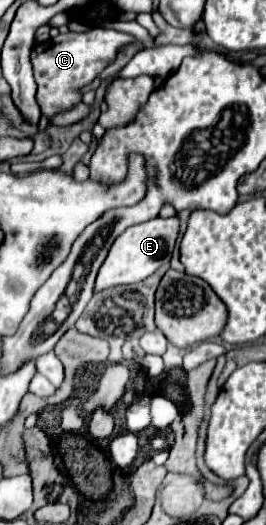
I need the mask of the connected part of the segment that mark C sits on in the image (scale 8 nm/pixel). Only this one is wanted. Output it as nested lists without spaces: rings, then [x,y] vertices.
[[[90,28],[86,32],[68,32],[46,42],[40,42],[32,50],[34,78],[38,84],[36,100],[46,118],[54,116],[60,110],[66,110],[82,100],[80,88],[90,84],[108,64],[112,64],[118,52],[130,44],[138,42],[132,34],[108,30],[108,28]]]

